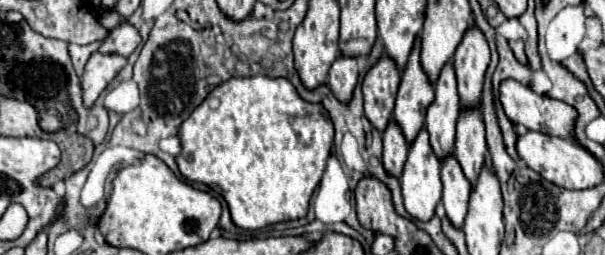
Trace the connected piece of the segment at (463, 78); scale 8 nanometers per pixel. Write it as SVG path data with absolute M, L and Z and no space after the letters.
M472 27L472 31L468 31L468 35L464 35L464 39L452 59L462 109L476 109L480 105L482 81L484 81L488 63L490 63L488 43L486 43L482 31Z

